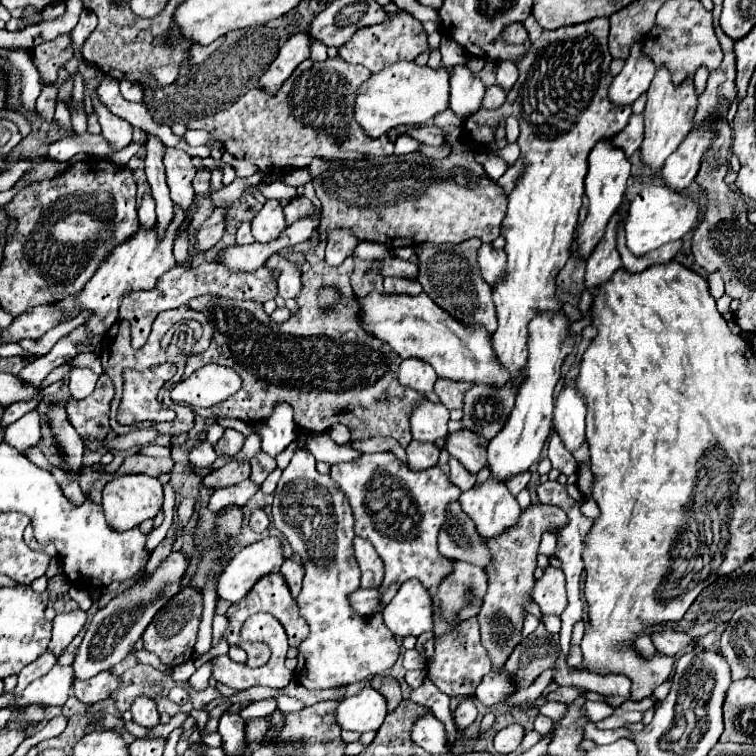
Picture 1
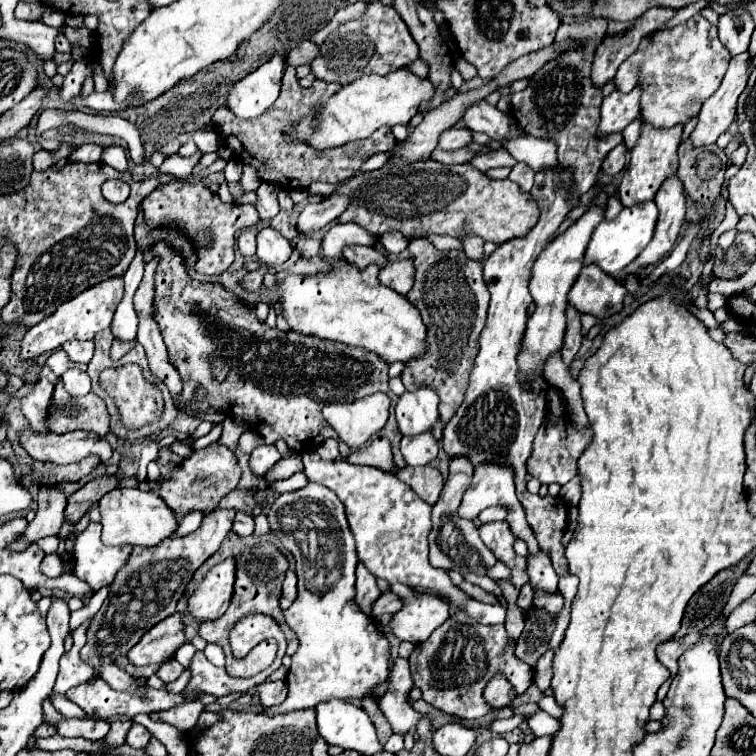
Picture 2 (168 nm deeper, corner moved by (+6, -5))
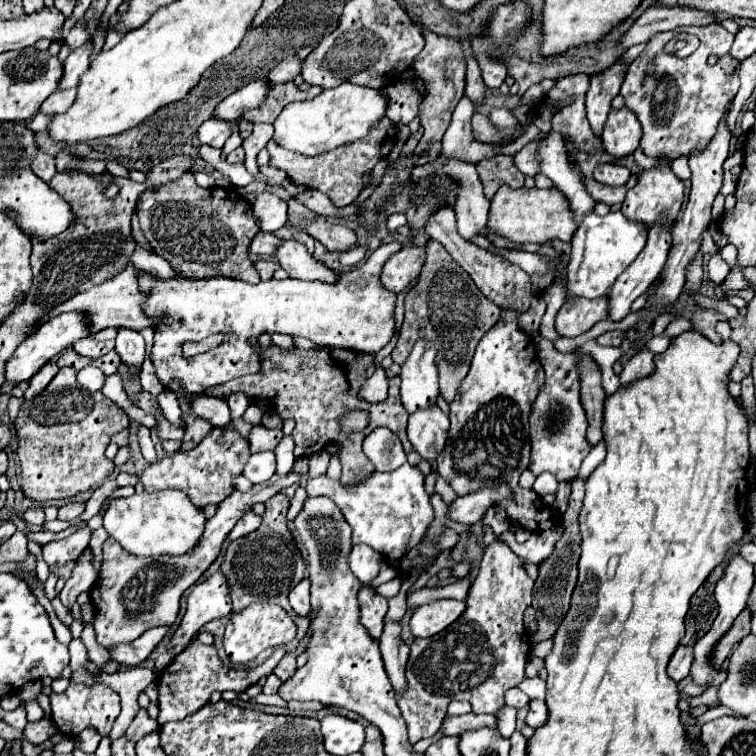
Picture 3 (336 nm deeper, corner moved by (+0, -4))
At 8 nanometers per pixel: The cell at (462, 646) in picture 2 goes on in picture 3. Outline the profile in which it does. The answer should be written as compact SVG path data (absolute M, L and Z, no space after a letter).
M496 539L486 547L486 553L480 563L480 573L474 579L466 597L466 611L444 631L428 639L414 639L410 647L412 651L406 667L408 691L404 695L396 695L398 707L408 725L410 743L428 739L440 729L440 723L446 715L446 707L450 701L456 699L468 701L476 715L480 713L496 715L504 707L504 693L510 687L518 687L526 679L524 667L530 657L530 645L528 645L528 633L522 623L522 615L524 609L532 603L532 587L534 581L528 577L524 569L524 559L518 557L504 541Z

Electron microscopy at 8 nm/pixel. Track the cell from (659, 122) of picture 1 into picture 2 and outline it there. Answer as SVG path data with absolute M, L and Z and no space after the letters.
M642 124L642 134L636 144L636 148L630 152L630 164L626 168L626 174L622 178L622 184L618 186L618 196L622 206L636 206L646 200L654 200L656 192L660 190L660 184L668 180L668 176L674 176L678 170L678 144L682 138L682 126L664 128L658 130L654 126Z

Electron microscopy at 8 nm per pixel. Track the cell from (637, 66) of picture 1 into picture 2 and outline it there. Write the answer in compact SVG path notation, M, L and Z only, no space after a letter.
M636 86L628 94L614 90L602 102L602 120L598 126L598 136L604 138L614 132L622 132L638 116L640 116L640 86Z

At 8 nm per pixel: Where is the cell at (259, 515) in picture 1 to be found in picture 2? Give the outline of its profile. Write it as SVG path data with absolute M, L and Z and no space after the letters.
M238 512L234 518L232 532L236 532L238 536L250 536L254 532L254 518L246 512Z

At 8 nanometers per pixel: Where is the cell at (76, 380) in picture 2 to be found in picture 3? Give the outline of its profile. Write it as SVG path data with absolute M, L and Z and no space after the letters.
M84 367L78 371L78 383L88 391L100 391L104 385L104 373L98 367Z

